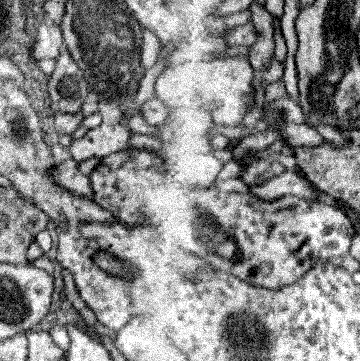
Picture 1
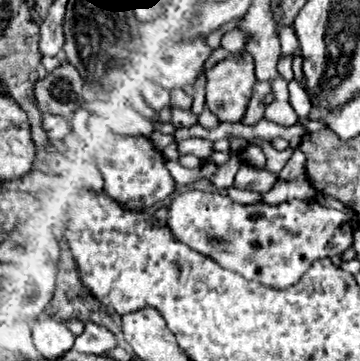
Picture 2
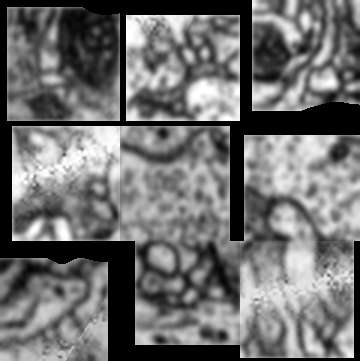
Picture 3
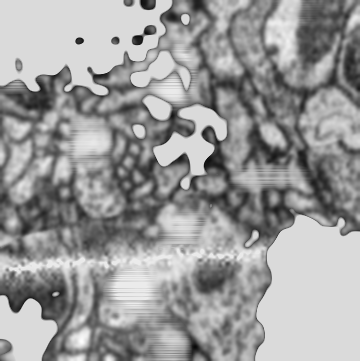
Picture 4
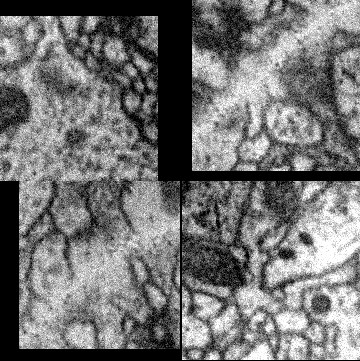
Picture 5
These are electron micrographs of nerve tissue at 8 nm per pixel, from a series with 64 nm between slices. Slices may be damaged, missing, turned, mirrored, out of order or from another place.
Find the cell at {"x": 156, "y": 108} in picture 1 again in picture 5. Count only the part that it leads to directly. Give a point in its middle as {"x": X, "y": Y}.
{"x": 346, "y": 308}

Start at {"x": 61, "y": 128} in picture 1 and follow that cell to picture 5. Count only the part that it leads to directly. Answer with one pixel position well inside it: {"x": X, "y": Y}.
{"x": 205, "y": 307}

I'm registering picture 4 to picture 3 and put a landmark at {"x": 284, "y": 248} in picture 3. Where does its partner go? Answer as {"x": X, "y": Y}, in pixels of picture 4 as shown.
{"x": 265, "y": 26}

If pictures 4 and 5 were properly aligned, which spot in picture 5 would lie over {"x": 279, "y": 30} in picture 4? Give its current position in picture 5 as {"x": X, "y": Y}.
{"x": 135, "y": 198}

